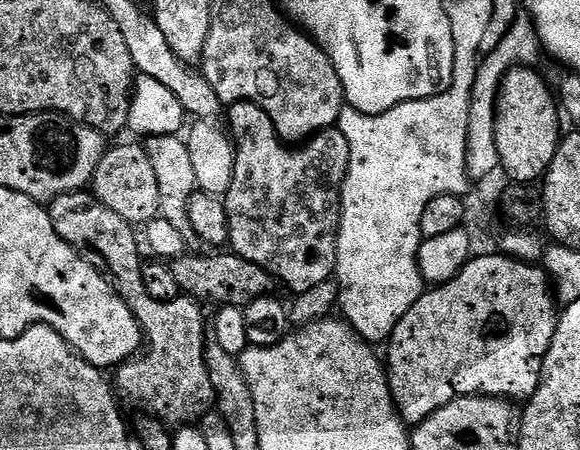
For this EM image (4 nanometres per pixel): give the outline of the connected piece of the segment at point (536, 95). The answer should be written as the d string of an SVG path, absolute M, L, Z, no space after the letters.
M512 66L499 86L499 99L495 105L495 127L497 128L497 152L502 173L507 173L512 183L535 184L542 179L551 167L553 156L559 150L561 133L559 134L559 118L561 106L557 101L554 89L547 87L547 82L538 74L538 69L530 66Z

